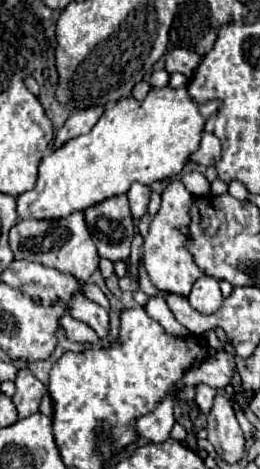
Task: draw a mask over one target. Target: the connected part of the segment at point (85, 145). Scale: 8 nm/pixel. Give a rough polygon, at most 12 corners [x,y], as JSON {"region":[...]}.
{"region":[[120,98],[48,152],[20,220],[180,174],[218,102]]}

